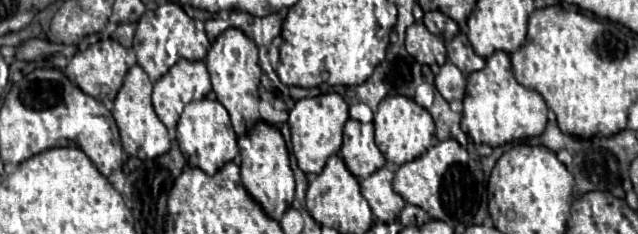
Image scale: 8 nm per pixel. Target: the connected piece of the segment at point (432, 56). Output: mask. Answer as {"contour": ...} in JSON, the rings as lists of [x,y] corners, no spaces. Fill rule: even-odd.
{"contour":[[[414,23],[406,29],[406,51],[422,65],[444,65],[446,45],[422,23]]]}

